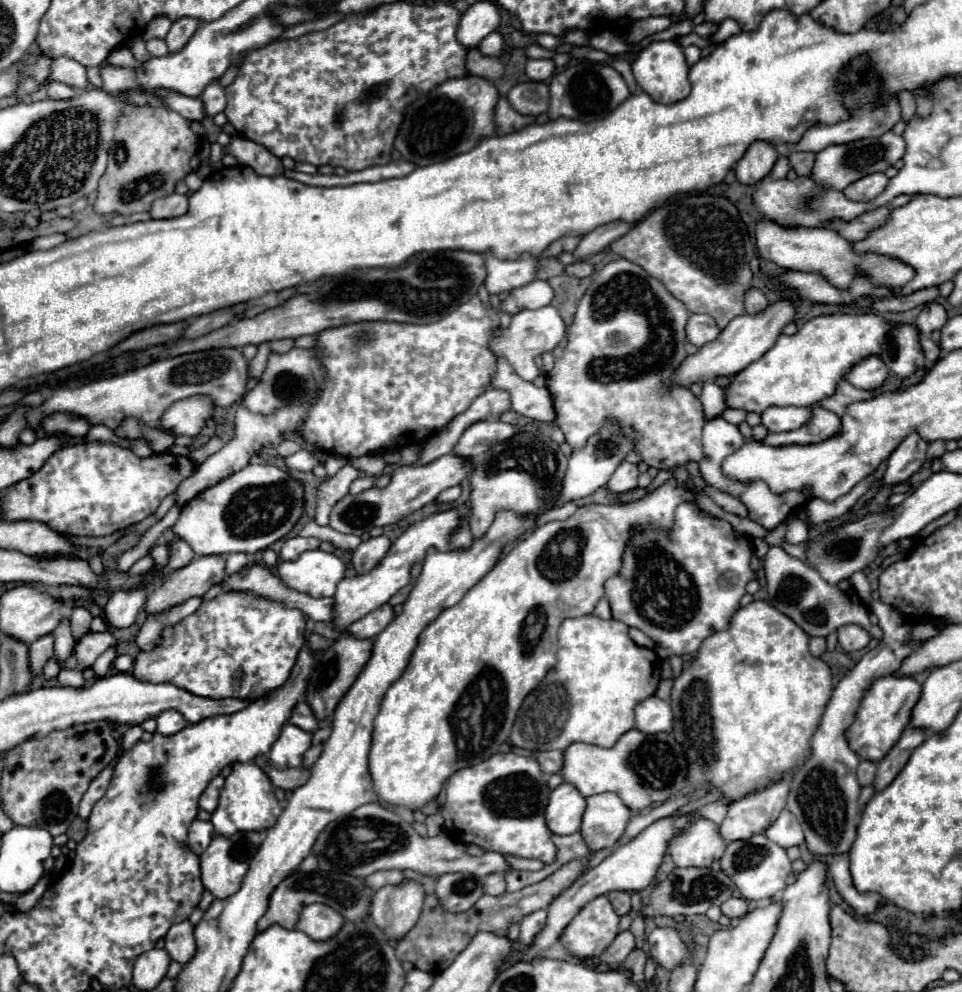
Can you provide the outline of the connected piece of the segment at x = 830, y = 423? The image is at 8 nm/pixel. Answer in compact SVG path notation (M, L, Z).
M812 407L812 417L806 425L790 431L790 433L768 435L764 439L764 443L766 445L792 445L792 443L808 445L814 441L824 441L826 437L830 437L830 433L838 433L838 425L840 425L838 415L834 415L832 411L828 411L824 407Z

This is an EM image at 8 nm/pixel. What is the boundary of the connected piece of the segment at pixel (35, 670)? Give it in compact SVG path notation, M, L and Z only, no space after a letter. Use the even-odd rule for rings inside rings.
M50 635L40 637L28 647L28 657L30 657L30 671L34 677L42 675L42 669L48 659L54 657L54 639Z

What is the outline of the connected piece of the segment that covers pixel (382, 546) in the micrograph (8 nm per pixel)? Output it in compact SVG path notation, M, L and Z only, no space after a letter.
M386 535L362 541L360 547L352 553L352 565L356 569L356 575L370 573L388 553L390 549L390 539Z

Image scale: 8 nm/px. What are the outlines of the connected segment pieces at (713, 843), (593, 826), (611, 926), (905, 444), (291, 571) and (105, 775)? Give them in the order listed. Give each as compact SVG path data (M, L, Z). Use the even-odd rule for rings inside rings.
M702 817L672 841L670 857L676 867L710 867L722 857L724 847L716 825Z
M600 793L586 799L588 807L582 819L582 837L590 851L614 847L624 835L634 813L616 793Z
M606 895L592 899L564 929L562 945L572 957L596 957L618 935L620 917Z
M916 433L906 437L906 441L902 441L902 445L890 455L882 483L886 487L892 487L908 481L924 465L926 449L928 449L926 441L922 441Z
M316 549L302 553L296 561L282 561L276 571L282 583L294 591L310 597L332 597L346 567L334 553Z
M112 761L112 763L90 783L88 791L84 793L84 797L82 797L82 801L80 801L80 813L78 813L80 819L86 821L86 819L90 817L92 807L96 805L96 801L100 801L100 799L104 797L104 793L106 793L106 789L108 789L108 783L110 783L110 777L112 777L112 767L114 767L114 763L116 763L116 761Z

